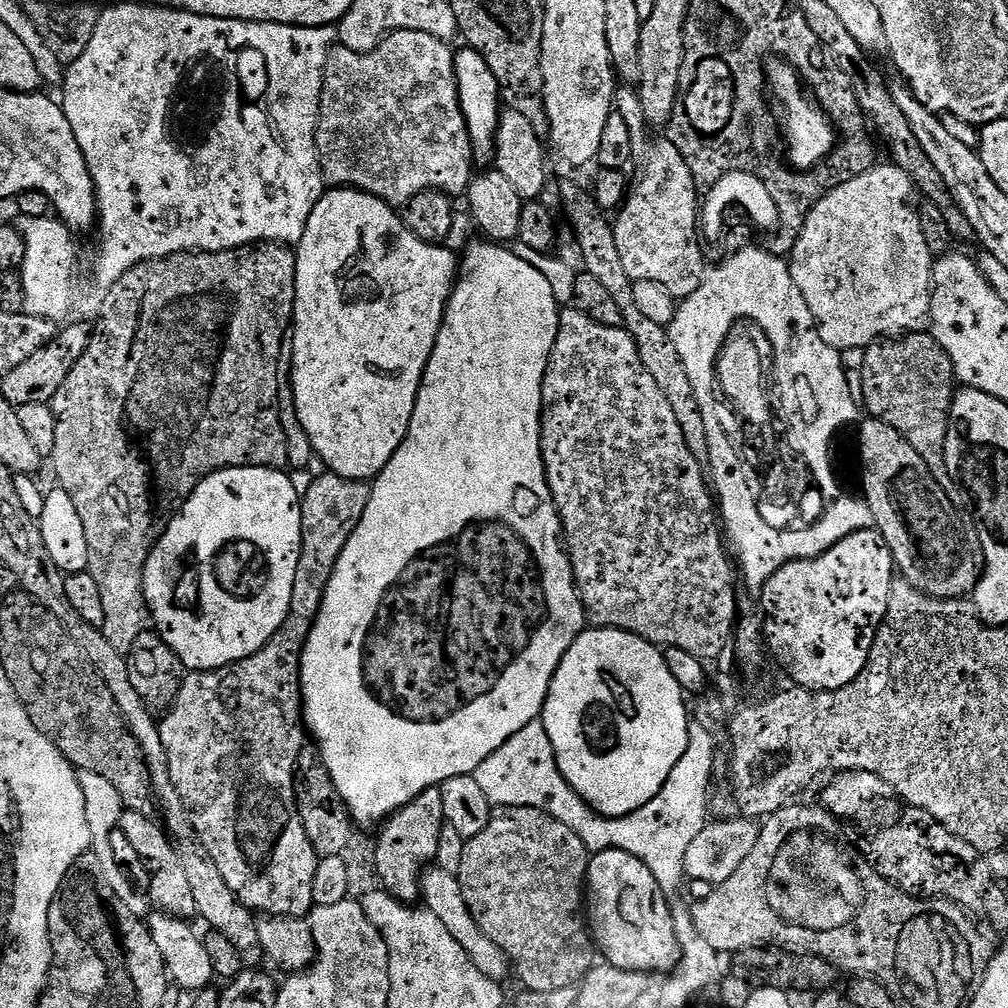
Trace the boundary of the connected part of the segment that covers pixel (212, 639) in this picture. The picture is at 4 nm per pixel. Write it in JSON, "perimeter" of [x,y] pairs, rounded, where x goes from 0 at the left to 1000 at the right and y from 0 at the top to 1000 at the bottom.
{"perimeter":[[[225,464],[213,468],[203,474],[191,488],[187,491],[183,501],[179,503],[175,513],[167,517],[167,525],[159,531],[159,537],[153,542],[149,554],[143,563],[143,592],[147,598],[150,618],[177,649],[177,643],[190,633],[190,613],[202,613],[202,667],[211,667],[214,663],[222,663],[226,659],[236,657],[240,653],[248,653],[260,641],[268,637],[268,633],[280,621],[288,605],[288,593],[292,589],[292,568],[296,566],[296,554],[300,542],[300,506],[298,505],[299,489],[294,488],[294,480],[286,473],[285,467],[276,464]]]}

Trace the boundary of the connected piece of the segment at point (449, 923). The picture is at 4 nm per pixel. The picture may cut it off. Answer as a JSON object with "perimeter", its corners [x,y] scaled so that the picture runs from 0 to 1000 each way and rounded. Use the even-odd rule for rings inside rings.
{"perimeter":[[[434,859],[426,860],[417,871],[417,888],[420,900],[428,903],[438,913],[438,919],[446,923],[446,928],[454,934],[454,938],[462,942],[466,954],[470,954],[470,958],[474,958],[474,962],[478,962],[482,970],[500,974],[500,971],[506,968],[504,947],[493,937],[486,935],[478,919],[470,915],[470,907],[466,907],[466,899],[462,899],[462,891],[458,891],[458,879],[452,867],[443,866]]]}

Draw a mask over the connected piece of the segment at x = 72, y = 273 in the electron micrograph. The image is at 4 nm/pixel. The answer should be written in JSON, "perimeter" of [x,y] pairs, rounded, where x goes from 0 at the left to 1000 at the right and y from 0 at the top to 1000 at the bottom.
{"perimeter":[[[59,216],[29,218],[21,221],[19,227],[22,236],[26,236],[26,260],[22,267],[25,280],[24,309],[38,315],[66,318],[66,313],[71,310],[71,301],[75,298],[76,235]]]}

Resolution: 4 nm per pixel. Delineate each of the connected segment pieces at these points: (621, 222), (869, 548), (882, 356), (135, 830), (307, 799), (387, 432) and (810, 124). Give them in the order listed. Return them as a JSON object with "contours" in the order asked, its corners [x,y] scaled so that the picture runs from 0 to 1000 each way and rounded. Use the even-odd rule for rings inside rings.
{"contours":[[[[612,86],[609,109],[617,113],[621,125],[625,125],[625,137],[629,141],[627,163],[632,175],[623,197],[609,214],[609,236],[613,240],[617,264],[628,280],[653,280],[672,296],[688,292],[698,275],[700,261],[694,247],[696,234],[692,229],[692,188],[685,173],[685,165],[669,141],[645,130],[630,86]]],[[[865,524],[856,525],[835,534],[814,552],[789,556],[772,565],[753,588],[760,612],[760,643],[778,662],[787,680],[804,683],[807,687],[826,687],[851,673],[861,659],[869,626],[877,615],[883,597],[885,576],[891,564],[879,534]]],[[[920,328],[903,329],[892,335],[878,335],[868,337],[866,341],[857,346],[857,361],[852,369],[855,371],[855,394],[856,404],[861,404],[860,412],[866,417],[879,419],[879,423],[887,423],[911,450],[923,462],[923,466],[929,475],[937,478],[941,475],[940,463],[938,462],[938,431],[940,430],[940,413],[944,410],[944,395],[950,388],[948,368],[942,359],[942,351],[935,347],[928,333]]],[[[126,804],[119,813],[118,824],[121,829],[123,825],[123,833],[131,840],[132,847],[151,864],[151,870],[147,873],[148,886],[146,885],[150,896],[154,900],[156,897],[159,900],[156,902],[162,908],[174,909],[175,912],[184,915],[189,914],[194,909],[192,887],[188,883],[185,866],[181,864],[181,855],[175,846],[174,836],[169,832],[166,824],[154,813]]],[[[310,740],[301,742],[294,757],[294,803],[300,812],[304,831],[308,831],[308,839],[312,839],[314,850],[341,849],[344,846],[351,814],[339,796],[316,745]]],[[[326,186],[321,194],[312,204],[312,212],[308,212],[308,220],[304,220],[304,228],[298,241],[293,243],[294,252],[294,308],[292,324],[288,329],[288,353],[290,349],[290,386],[294,410],[300,419],[300,427],[308,431],[310,447],[313,455],[322,461],[324,467],[339,474],[372,477],[377,467],[391,454],[391,450],[399,442],[403,431],[407,427],[407,419],[411,411],[413,396],[417,390],[417,380],[421,374],[423,363],[427,359],[427,351],[435,339],[437,324],[440,318],[440,310],[444,306],[444,298],[454,273],[454,254],[447,250],[447,245],[419,240],[401,223],[398,211],[390,203],[379,196],[357,190],[354,187]]],[[[776,62],[771,63],[774,64],[767,70],[766,68],[763,70],[760,79],[764,84],[765,94],[767,96],[770,94],[774,98],[775,105],[782,110],[782,116],[776,119],[776,135],[780,140],[780,155],[787,168],[805,169],[810,164],[820,160],[825,148],[831,142],[831,132],[825,120],[821,118],[821,114],[817,112],[817,108],[808,102],[807,96],[800,90],[790,69],[785,64]]]]}

